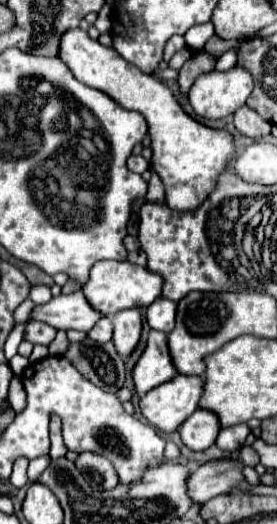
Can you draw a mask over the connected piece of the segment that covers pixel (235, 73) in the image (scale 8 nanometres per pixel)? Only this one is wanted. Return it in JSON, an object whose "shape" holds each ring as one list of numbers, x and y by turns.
{"shape":[[236,66,228,72,212,70,200,76,194,82,188,98,192,110,200,118,220,120,236,112,236,108,246,102,250,92,252,76,248,76,246,70,240,70,240,66]]}

